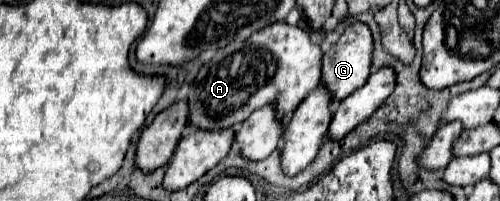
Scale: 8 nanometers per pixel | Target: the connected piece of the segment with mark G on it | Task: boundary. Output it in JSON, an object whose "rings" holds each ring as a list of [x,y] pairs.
{"rings":[[[355,22],[345,28],[341,34],[337,46],[333,44],[327,52],[323,52],[321,60],[321,86],[327,88],[333,104],[339,104],[343,98],[347,98],[351,92],[361,88],[371,72],[371,52],[373,52],[373,40],[371,32],[365,24]]]}

